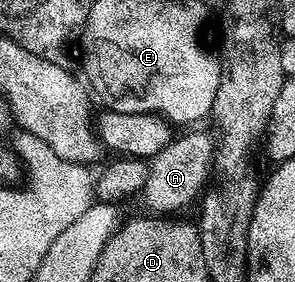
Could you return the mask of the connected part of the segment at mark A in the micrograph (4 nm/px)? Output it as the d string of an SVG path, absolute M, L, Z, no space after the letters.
M196 130L185 131L188 132L185 136L177 135L157 156L151 157L142 199L156 211L153 213L179 213L176 212L179 208L186 207L192 199L195 201L205 191L210 176L214 140L209 133L207 136L204 132L192 131Z

